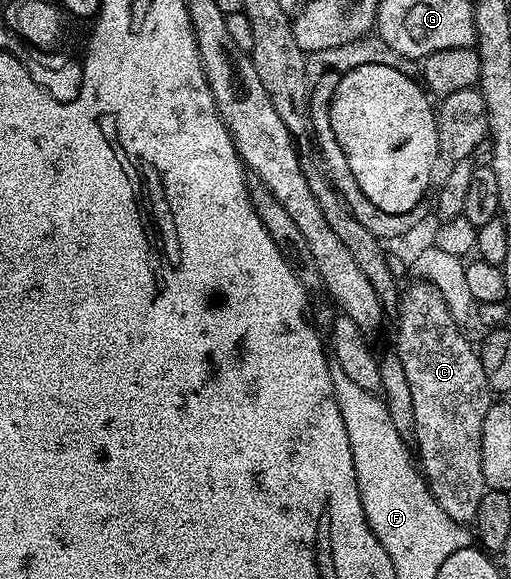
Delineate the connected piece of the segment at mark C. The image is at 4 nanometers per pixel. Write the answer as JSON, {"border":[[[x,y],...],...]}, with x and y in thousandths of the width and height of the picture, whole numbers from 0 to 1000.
{"border":[[[830,487],[810,489],[787,499],[777,525],[781,575],[775,577],[769,592],[769,601],[781,608],[785,627],[793,632],[808,687],[808,710],[814,717],[808,767],[816,775],[824,813],[855,874],[863,874],[863,881],[879,888],[888,905],[914,908],[928,900],[933,874],[941,874],[941,860],[957,846],[949,819],[941,812],[941,736],[949,731],[949,715],[957,715],[965,679],[949,653],[949,639],[941,632],[932,596],[922,596],[914,589],[914,573],[886,553],[871,516],[847,492]]]}

